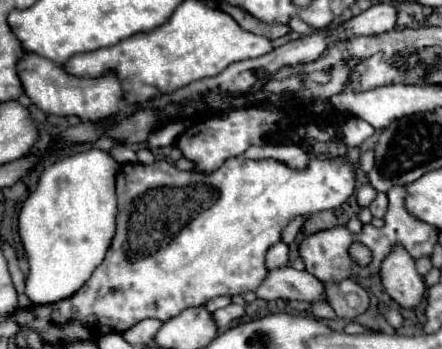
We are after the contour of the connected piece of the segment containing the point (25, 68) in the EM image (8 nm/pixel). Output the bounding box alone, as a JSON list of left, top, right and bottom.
[19,54,123,122]

